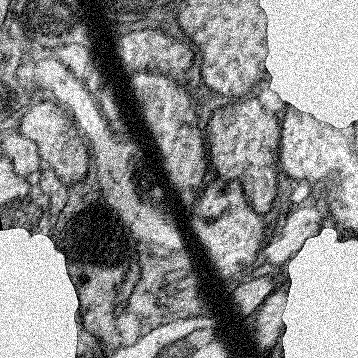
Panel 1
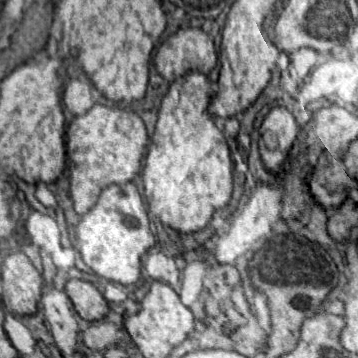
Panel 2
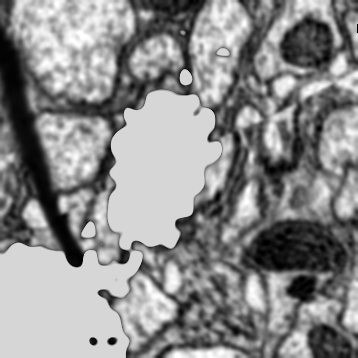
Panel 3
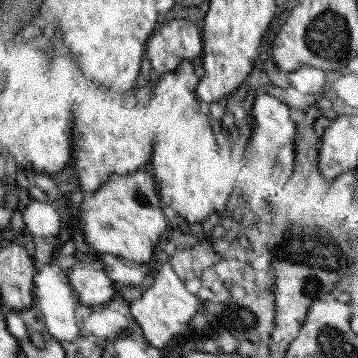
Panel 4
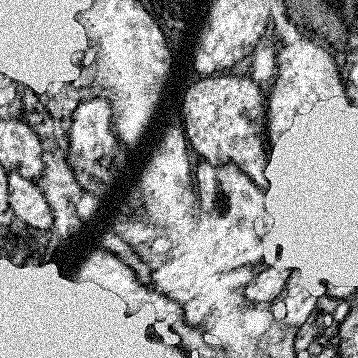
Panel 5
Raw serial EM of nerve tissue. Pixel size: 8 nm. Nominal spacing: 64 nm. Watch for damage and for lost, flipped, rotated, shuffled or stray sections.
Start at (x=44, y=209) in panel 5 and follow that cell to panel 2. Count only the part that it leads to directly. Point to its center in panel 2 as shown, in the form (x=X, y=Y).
(x=339, y=225)

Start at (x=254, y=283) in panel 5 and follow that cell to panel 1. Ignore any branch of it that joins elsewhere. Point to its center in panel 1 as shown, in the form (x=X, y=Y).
(x=244, y=298)

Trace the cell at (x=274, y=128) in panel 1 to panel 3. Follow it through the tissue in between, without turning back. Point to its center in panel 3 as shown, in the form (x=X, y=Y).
(x=62, y=150)

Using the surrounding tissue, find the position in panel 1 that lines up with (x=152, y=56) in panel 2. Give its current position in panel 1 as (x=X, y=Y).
(x=191, y=52)

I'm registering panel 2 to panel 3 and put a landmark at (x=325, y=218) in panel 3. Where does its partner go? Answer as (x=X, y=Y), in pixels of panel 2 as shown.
(x=322, y=233)

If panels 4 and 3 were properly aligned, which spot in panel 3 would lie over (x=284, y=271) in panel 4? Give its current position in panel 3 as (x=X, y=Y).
(x=278, y=269)

